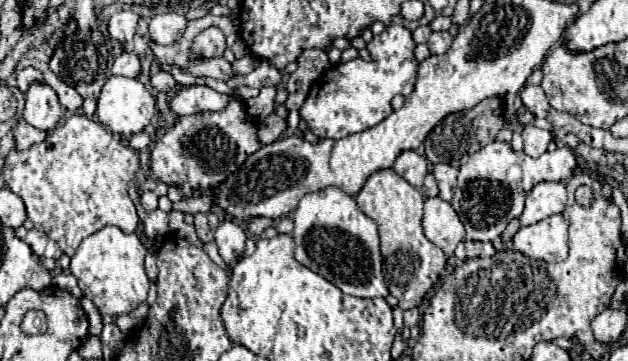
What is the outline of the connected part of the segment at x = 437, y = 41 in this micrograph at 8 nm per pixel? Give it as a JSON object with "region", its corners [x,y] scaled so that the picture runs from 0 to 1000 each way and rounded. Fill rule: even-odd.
{"region":[[[699,86],[699,91],[686,91],[683,114],[680,114],[680,130],[686,147],[709,147],[721,119],[721,102],[715,97],[715,86]]]}

